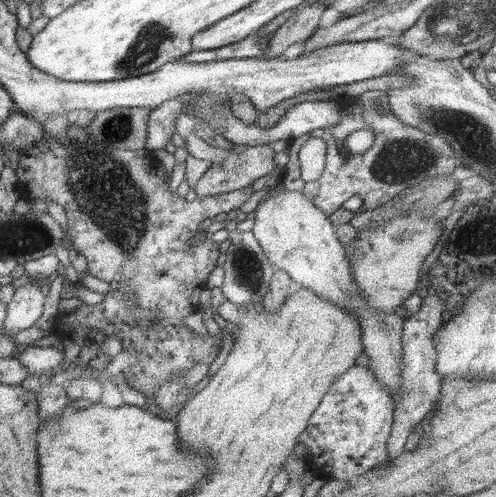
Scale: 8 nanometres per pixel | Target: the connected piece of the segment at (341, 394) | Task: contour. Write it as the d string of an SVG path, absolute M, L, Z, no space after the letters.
M354 365L346 374L342 374L338 380L332 383L329 391L324 395L318 408L312 413L308 426L300 436L299 442L306 447L306 463L318 476L329 477L338 480L352 480L360 475L365 475L374 469L380 462L387 462L388 440L393 427L393 412L396 402L389 393L389 388L374 379L364 366Z

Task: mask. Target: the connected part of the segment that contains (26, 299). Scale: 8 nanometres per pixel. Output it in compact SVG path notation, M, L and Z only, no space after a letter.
M27 283L15 290L11 302L6 305L3 328L15 336L18 332L34 327L42 313L46 296L38 285Z

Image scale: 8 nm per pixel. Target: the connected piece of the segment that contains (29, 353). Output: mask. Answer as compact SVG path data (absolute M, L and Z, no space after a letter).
M38 343L19 349L16 358L30 371L34 377L50 373L58 369L63 360L64 350L56 350L54 347L38 347Z

